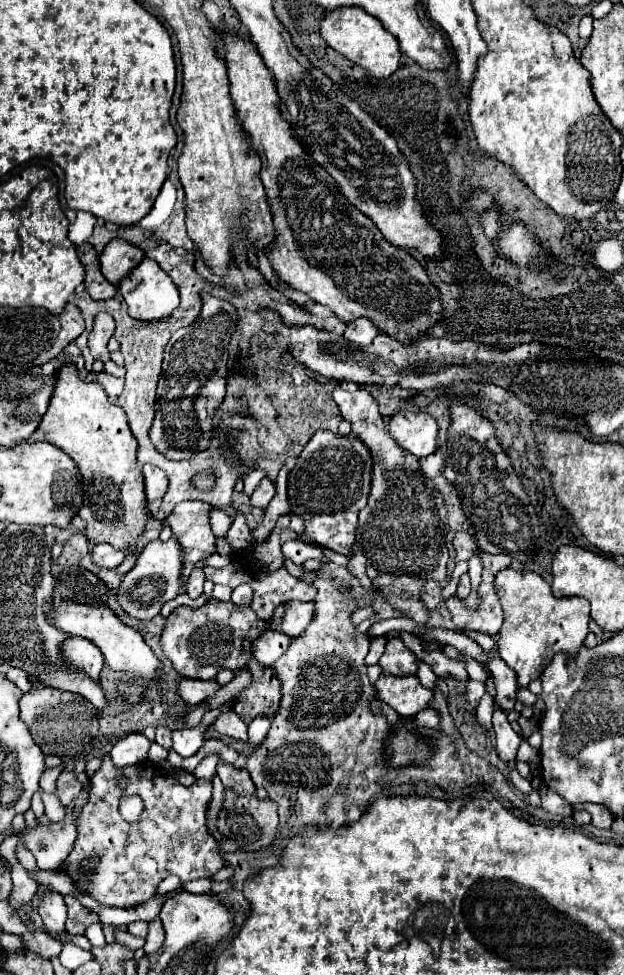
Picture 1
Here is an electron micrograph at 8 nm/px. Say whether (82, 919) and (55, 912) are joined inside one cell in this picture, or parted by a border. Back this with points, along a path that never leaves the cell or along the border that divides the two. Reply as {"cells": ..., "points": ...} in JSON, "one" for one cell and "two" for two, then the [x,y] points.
{"cells":"two","points":[[64,897],[64,903],[66,904],[68,912],[65,933]]}

